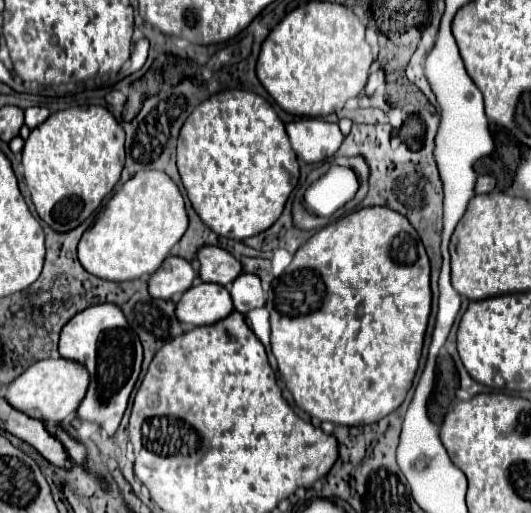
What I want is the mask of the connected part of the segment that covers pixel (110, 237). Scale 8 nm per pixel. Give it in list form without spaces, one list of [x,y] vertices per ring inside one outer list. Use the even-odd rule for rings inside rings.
[[[162,172],[134,174],[108,200],[95,220],[96,224],[80,239],[78,258],[90,274],[114,282],[154,274],[188,228],[188,214],[180,188]]]

